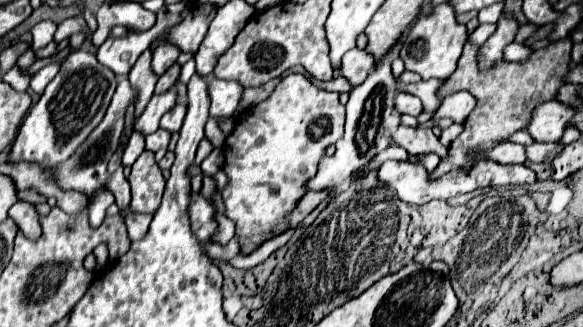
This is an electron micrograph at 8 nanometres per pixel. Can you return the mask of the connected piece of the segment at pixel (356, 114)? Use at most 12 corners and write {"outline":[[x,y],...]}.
{"outline":[[404,36],[346,104],[336,154],[308,190],[334,188],[376,156],[394,108],[390,62]]}

